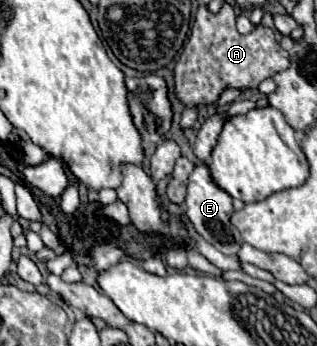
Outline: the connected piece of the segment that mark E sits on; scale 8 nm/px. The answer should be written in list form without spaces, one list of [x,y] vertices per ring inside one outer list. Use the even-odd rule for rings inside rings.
[[[205,164],[195,166],[195,170],[189,176],[189,184],[187,184],[187,198],[185,198],[185,216],[193,222],[195,230],[209,242],[213,244],[219,252],[227,254],[227,256],[237,256],[237,252],[243,246],[241,240],[241,232],[237,232],[237,228],[233,228],[231,224],[231,216],[233,216],[233,200],[227,192],[223,192],[211,178],[209,170]]]

